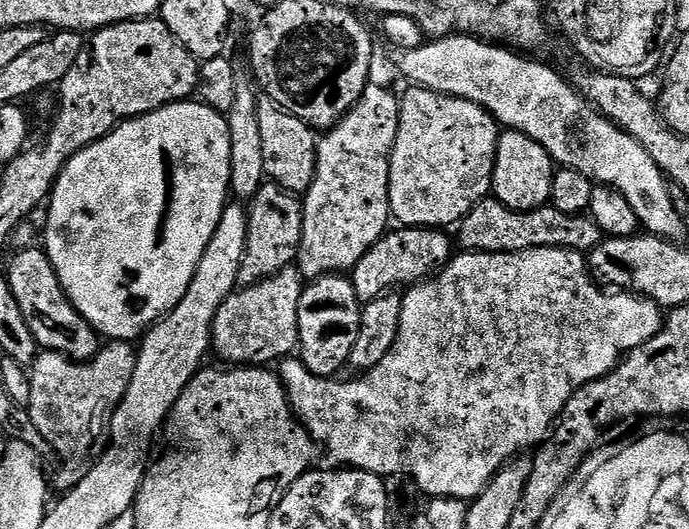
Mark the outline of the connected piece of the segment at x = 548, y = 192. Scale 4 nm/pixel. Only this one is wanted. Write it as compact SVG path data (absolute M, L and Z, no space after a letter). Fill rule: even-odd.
M504 130L496 144L496 165L492 175L492 192L495 199L502 201L519 212L532 212L545 207L552 199L552 173L554 161L551 154L525 132Z

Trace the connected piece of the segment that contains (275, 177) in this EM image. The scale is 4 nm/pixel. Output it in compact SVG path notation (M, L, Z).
M262 94L258 100L258 126L261 127L262 154L265 155L265 175L284 189L300 194L307 191L316 176L316 145L318 138L315 129L286 110L274 98Z

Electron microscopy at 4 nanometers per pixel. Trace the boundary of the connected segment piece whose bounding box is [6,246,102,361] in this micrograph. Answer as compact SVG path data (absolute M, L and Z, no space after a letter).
M43 247L24 248L8 264L6 279L37 345L50 352L60 352L73 360L91 360L102 347L102 337L86 317L68 300L58 274Z

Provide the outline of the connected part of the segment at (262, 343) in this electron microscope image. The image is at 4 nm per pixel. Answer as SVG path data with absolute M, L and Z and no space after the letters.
M289 266L274 276L231 292L226 298L226 302L222 302L222 306L218 306L218 314L212 323L211 347L224 359L221 361L232 366L252 366L255 364L264 366L272 362L268 360L276 362L281 358L291 357L300 347L298 302L302 298L305 287L306 280L305 277L301 276L299 267Z

